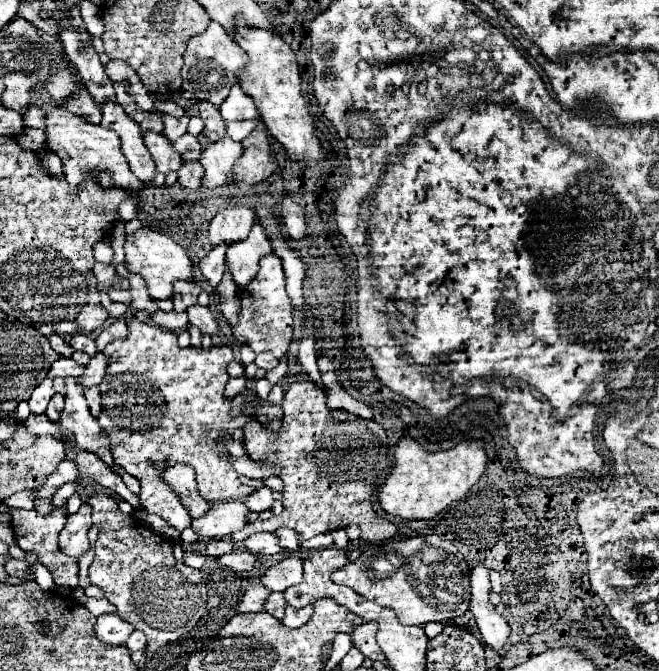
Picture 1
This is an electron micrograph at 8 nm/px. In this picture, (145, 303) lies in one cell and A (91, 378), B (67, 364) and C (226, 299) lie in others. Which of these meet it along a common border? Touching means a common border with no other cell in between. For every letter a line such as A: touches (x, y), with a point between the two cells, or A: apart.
A: apart
B: apart
C: apart

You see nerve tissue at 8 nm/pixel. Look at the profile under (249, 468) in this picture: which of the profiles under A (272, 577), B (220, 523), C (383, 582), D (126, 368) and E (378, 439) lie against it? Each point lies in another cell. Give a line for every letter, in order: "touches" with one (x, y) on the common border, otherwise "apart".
A: apart
B: apart
C: apart
D: touches (233, 466)
E: touches (265, 462)

